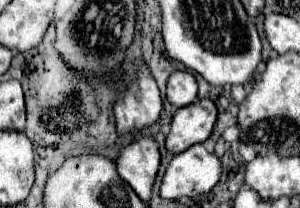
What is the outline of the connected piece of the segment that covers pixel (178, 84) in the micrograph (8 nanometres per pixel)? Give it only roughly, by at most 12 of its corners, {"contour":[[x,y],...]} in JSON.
{"contour":[[173,72],[167,100],[187,106],[197,98],[197,80],[191,72]]}

